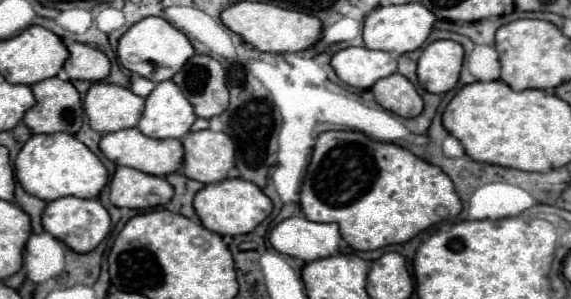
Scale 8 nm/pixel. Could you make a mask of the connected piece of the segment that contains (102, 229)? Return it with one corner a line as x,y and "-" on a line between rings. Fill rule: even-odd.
64,196
64,198
52,200
52,202
46,204
44,214
42,214
42,226
48,234
62,240
74,252
86,254
86,252
94,250
108,236
110,216
108,216
106,208
96,198
82,200
82,198
76,198
76,196

